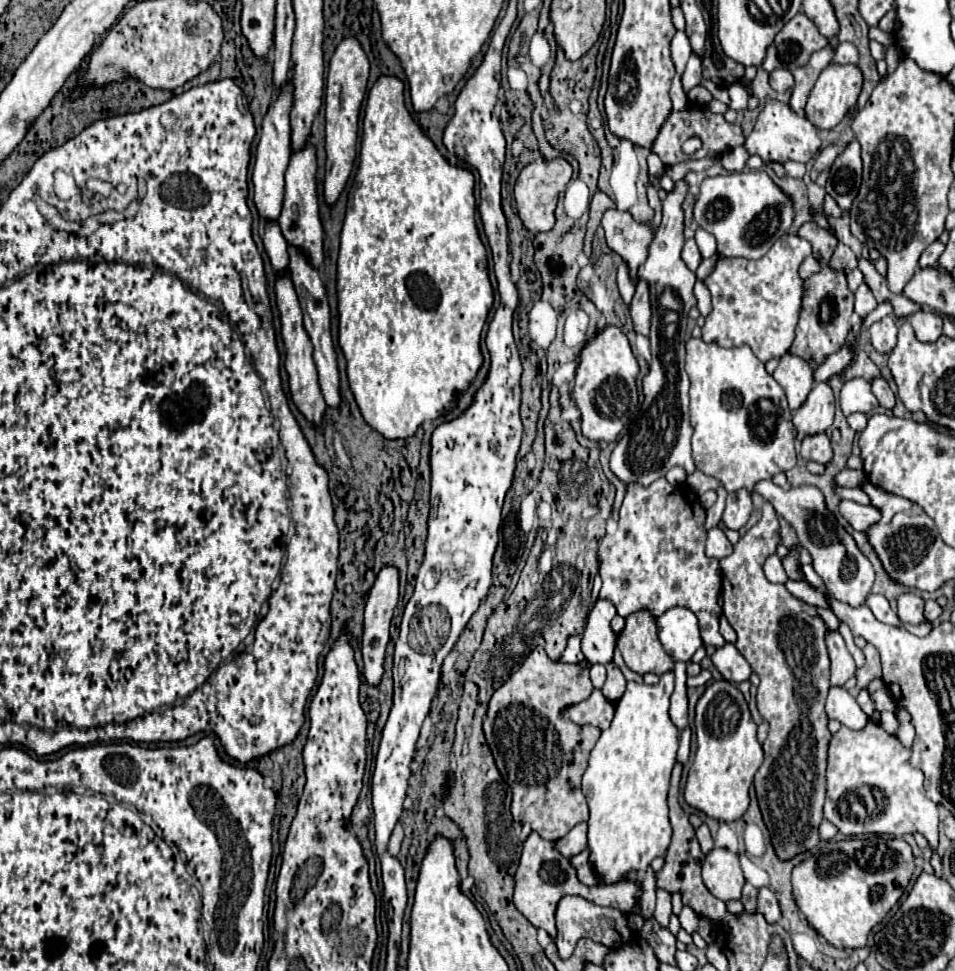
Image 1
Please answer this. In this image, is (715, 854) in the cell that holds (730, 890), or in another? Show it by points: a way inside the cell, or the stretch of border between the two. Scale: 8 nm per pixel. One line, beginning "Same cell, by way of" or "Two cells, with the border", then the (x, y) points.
Same cell, by way of (727, 872)

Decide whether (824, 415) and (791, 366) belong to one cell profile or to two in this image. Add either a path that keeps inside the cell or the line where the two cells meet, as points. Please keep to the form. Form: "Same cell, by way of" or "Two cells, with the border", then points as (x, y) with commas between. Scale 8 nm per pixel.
Two cells, with the border (792, 413), (796, 412), (806, 402), (806, 399), (808, 398), (810, 391), (812, 391), (814, 385), (817, 382)

